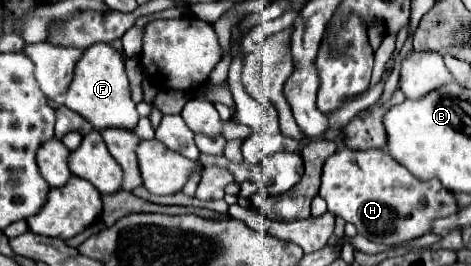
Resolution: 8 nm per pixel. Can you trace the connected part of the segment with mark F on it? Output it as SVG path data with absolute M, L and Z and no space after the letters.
M95 44L83 52L83 58L77 62L75 76L71 88L65 94L65 106L83 116L93 130L105 128L121 128L121 130L135 130L139 122L139 114L135 102L131 100L129 80L125 74L125 66L121 56L113 50L111 44Z

